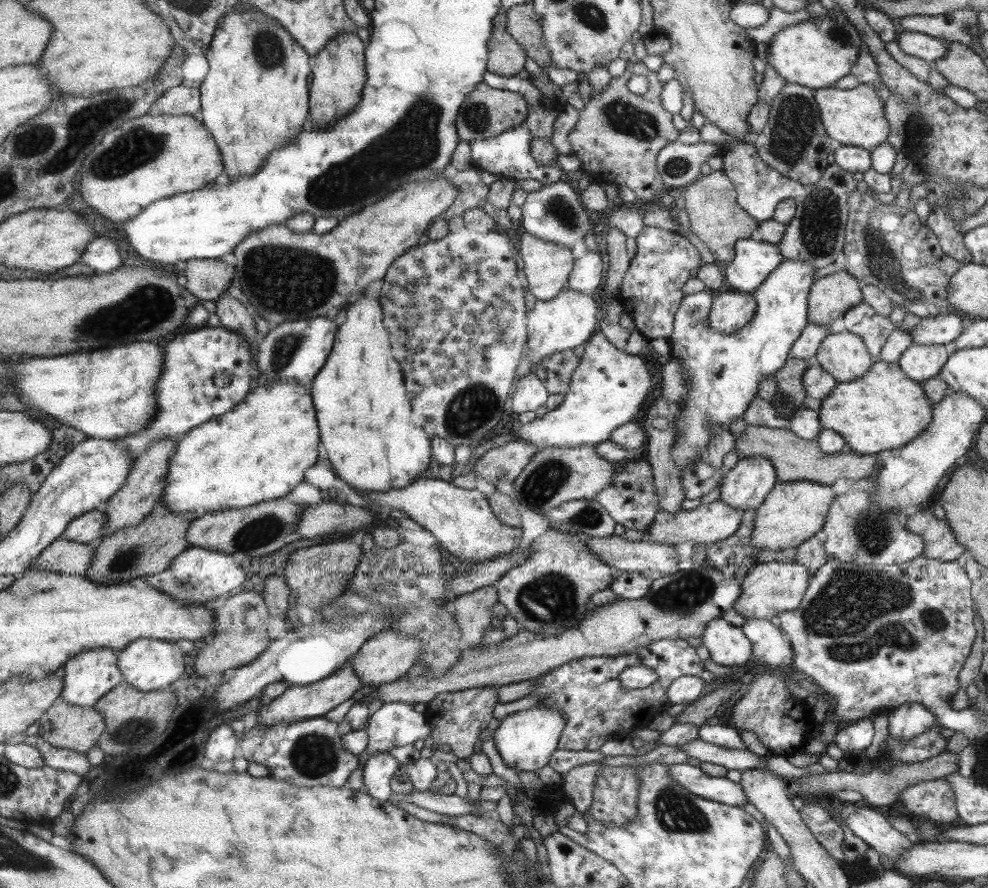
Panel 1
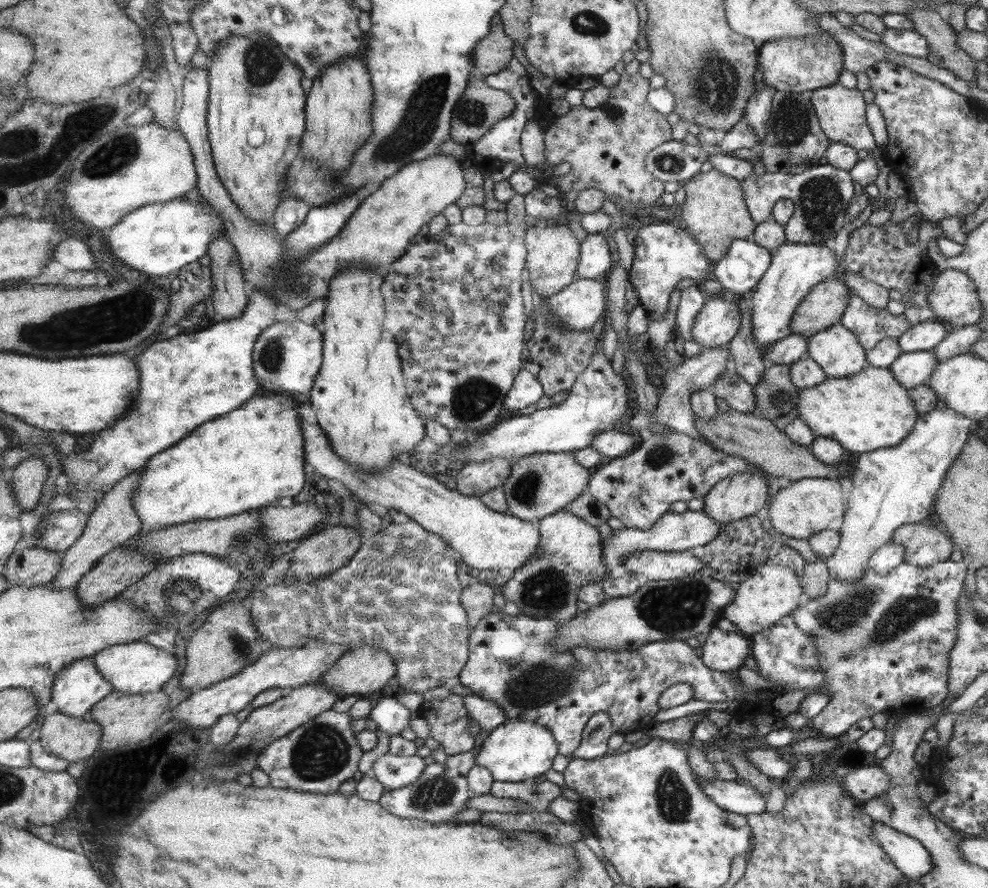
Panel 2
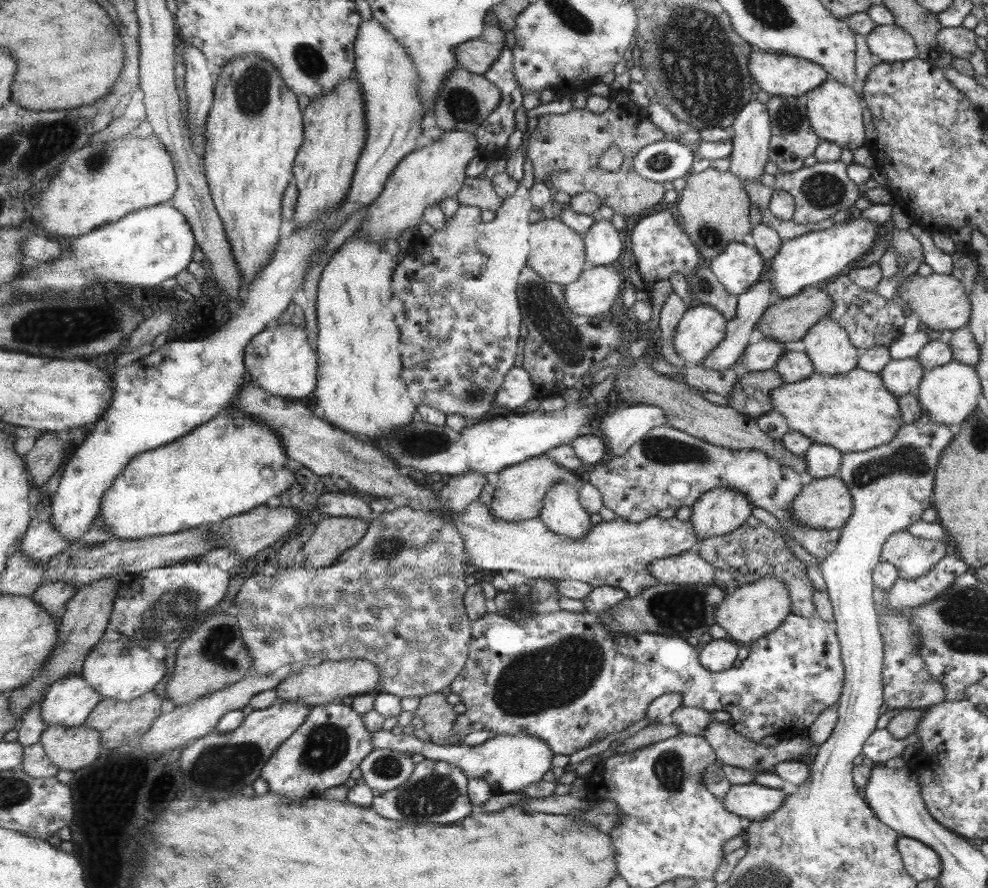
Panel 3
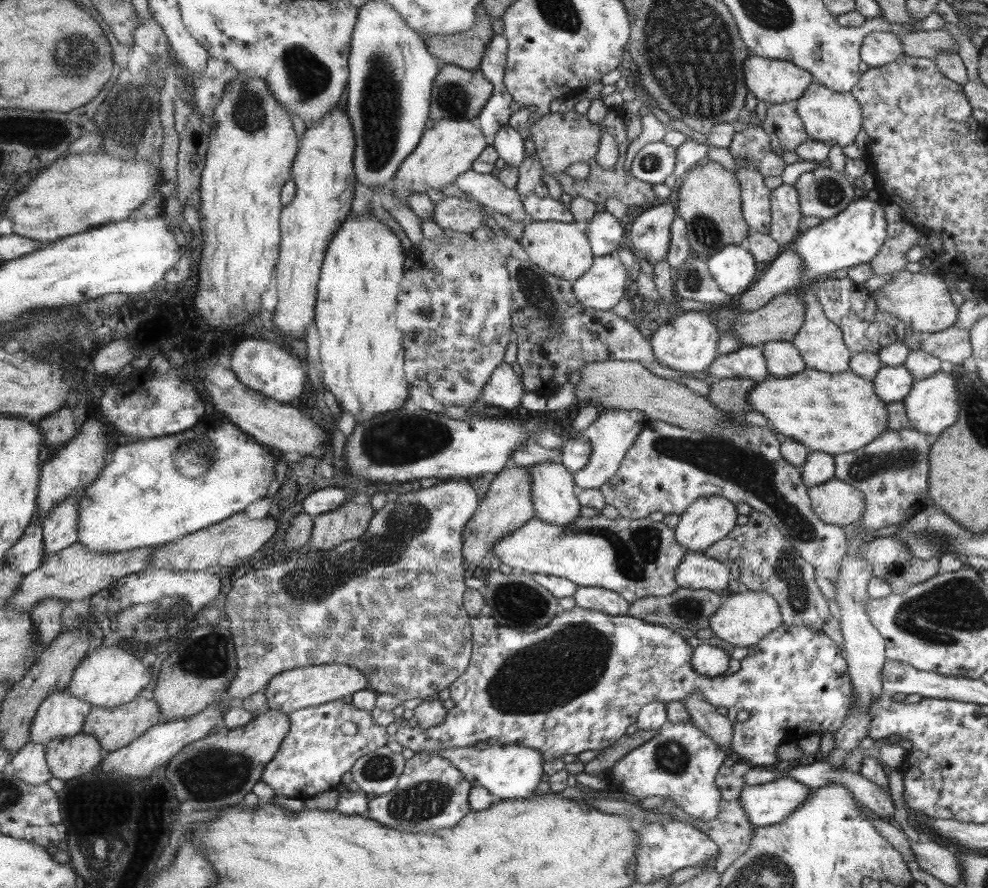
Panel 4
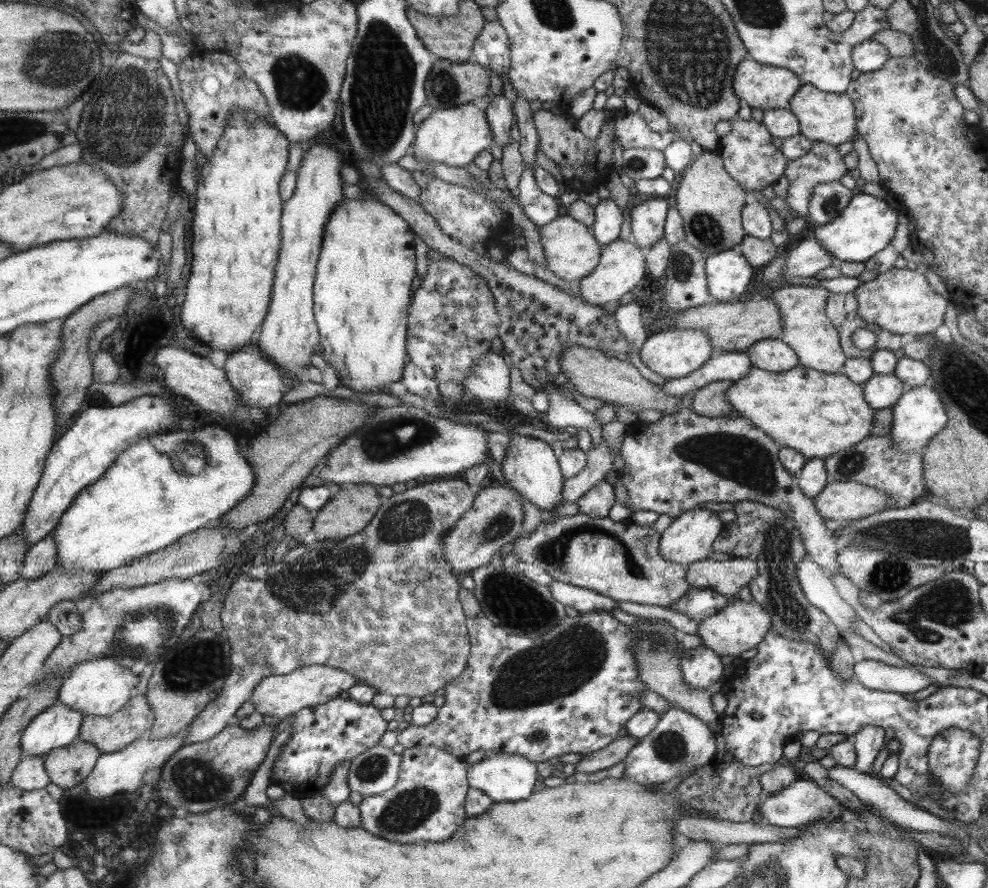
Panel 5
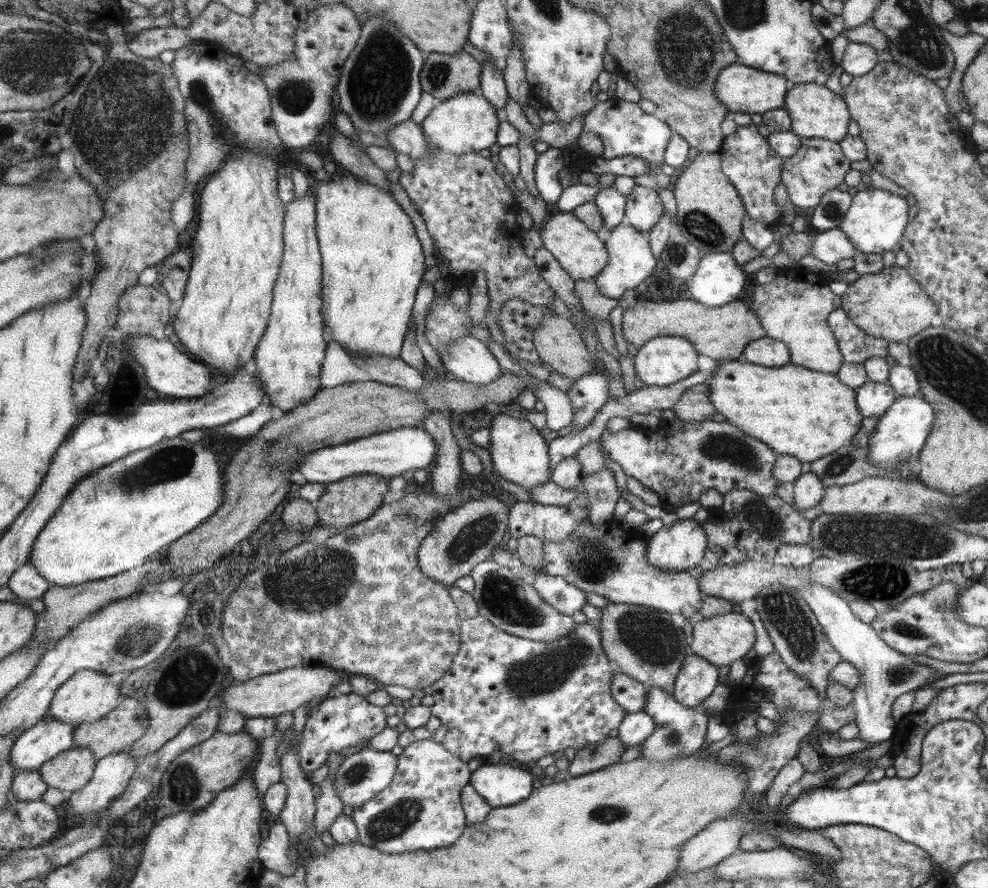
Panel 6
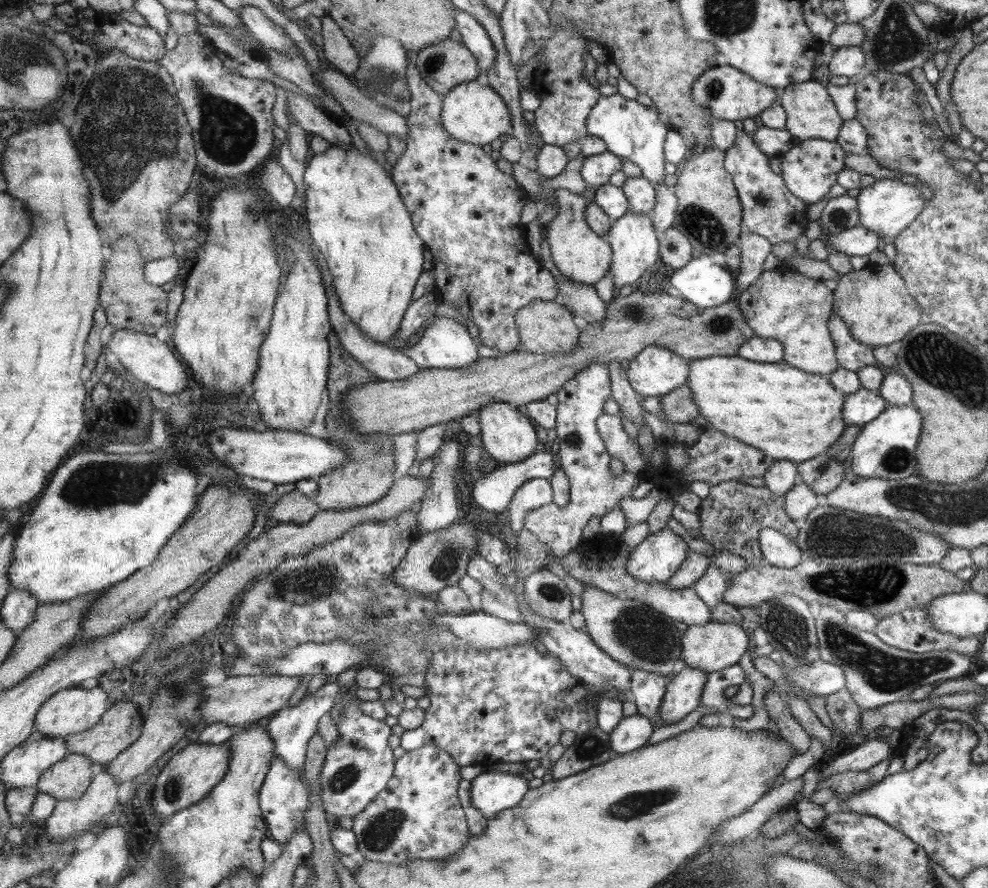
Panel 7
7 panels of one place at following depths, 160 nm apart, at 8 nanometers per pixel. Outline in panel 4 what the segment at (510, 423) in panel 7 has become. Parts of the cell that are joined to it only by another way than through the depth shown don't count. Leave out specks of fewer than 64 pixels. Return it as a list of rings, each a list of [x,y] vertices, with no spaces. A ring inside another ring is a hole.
[[[539,462],[527,467],[534,516],[544,523],[565,526],[579,517],[572,473],[555,462]]]

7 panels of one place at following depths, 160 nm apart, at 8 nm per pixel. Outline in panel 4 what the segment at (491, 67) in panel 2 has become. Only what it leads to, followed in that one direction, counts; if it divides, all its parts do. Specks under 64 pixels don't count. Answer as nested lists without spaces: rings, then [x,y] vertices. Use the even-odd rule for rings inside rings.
[[[481,4],[474,10],[472,25],[462,33],[448,35],[423,35],[425,46],[433,56],[441,58],[445,65],[477,69],[483,57],[485,45],[491,41],[492,19]]]

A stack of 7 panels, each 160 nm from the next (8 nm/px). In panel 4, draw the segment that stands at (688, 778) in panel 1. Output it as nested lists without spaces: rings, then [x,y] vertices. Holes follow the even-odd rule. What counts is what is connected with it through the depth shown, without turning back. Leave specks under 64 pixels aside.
[[[783,775],[765,784],[746,784],[740,792],[739,804],[753,828],[767,827],[787,820],[809,796],[808,786]]]

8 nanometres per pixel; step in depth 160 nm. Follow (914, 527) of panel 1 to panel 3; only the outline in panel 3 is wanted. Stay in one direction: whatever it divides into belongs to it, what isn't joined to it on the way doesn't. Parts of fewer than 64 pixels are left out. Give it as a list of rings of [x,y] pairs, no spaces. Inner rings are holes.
[[[905,529],[888,537],[880,560],[894,566],[898,578],[915,580],[927,574],[945,556],[946,546],[947,541],[914,537]]]

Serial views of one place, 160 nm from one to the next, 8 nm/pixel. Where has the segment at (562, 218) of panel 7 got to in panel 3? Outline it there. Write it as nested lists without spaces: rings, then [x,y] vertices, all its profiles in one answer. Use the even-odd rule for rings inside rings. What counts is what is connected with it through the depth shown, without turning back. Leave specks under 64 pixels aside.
[[[543,219],[531,224],[531,236],[528,237],[531,247],[527,264],[543,280],[565,286],[575,282],[587,266],[584,251],[584,237],[565,226],[559,219]]]

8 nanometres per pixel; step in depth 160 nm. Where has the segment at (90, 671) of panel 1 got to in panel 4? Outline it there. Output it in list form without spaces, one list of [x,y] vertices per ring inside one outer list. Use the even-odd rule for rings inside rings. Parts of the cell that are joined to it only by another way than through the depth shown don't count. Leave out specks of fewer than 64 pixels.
[[[69,690],[53,694],[40,706],[37,716],[34,718],[31,732],[32,742],[47,745],[54,738],[76,736],[84,729],[93,707],[90,702],[73,696]]]

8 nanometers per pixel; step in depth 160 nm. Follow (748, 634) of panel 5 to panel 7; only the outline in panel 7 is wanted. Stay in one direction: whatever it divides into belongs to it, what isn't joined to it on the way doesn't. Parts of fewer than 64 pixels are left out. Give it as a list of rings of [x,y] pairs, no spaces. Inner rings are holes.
[[[710,620],[703,626],[688,626],[681,637],[680,645],[680,658],[684,666],[703,670],[708,674],[737,664],[749,645],[749,640],[740,625]]]

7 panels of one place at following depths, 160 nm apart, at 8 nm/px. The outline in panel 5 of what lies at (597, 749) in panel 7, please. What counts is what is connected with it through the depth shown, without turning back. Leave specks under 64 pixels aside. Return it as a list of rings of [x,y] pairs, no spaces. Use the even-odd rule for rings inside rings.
[[[625,734],[599,750],[582,755],[576,763],[575,775],[580,778],[581,776],[592,774],[598,770],[605,770],[609,766],[622,762],[627,753],[637,744],[637,741],[639,741],[639,738],[633,738]]]

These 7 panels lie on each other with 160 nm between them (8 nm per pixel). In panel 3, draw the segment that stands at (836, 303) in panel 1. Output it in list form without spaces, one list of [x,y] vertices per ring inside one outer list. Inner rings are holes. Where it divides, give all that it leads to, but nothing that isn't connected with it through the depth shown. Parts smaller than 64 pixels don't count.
[[[822,284],[807,286],[796,295],[777,299],[764,309],[759,322],[754,324],[755,334],[781,343],[799,341],[821,318],[827,317],[831,308],[832,299],[824,291]]]

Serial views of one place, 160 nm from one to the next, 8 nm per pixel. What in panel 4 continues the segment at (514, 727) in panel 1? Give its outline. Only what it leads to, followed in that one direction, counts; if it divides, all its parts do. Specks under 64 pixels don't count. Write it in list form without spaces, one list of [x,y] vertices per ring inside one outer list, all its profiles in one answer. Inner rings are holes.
[[[496,744],[483,750],[473,746],[465,748],[446,748],[445,750],[427,750],[445,757],[454,767],[457,767],[462,775],[472,786],[482,786],[490,792],[491,796],[500,801],[508,799],[527,799],[539,784],[539,778],[543,773],[543,758],[539,751],[518,744]]]

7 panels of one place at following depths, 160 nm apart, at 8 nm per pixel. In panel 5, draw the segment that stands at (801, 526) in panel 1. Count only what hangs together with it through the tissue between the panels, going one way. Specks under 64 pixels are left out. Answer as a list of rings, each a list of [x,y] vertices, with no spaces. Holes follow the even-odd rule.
[[[858,482],[826,484],[812,499],[823,519],[857,521],[890,506],[889,495]]]

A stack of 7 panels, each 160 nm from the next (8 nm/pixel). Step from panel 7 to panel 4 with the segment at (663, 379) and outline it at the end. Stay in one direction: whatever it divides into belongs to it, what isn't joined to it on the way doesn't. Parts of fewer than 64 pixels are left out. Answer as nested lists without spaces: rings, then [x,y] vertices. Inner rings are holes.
[[[683,311],[672,315],[663,326],[659,326],[649,345],[653,358],[661,366],[670,367],[681,373],[704,372],[716,361],[716,345],[720,332],[711,321],[710,315],[701,311]]]

